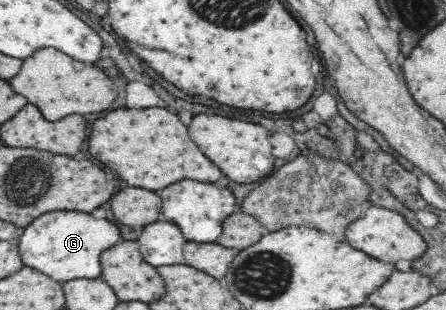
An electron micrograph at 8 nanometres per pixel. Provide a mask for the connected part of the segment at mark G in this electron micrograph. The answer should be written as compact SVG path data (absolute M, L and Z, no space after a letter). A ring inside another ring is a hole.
M54 211L54 213L44 213L36 217L36 221L32 221L32 225L24 229L20 237L20 255L22 255L24 265L46 273L54 281L70 281L70 279L82 279L82 277L94 279L100 275L100 269L102 269L100 265L102 251L110 249L118 241L120 241L120 229L106 219L94 219L90 213L80 213L80 211L78 213L76 211Z

